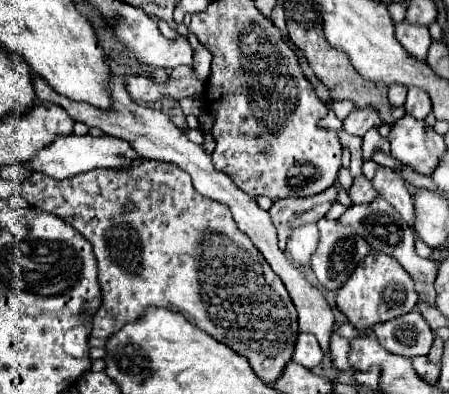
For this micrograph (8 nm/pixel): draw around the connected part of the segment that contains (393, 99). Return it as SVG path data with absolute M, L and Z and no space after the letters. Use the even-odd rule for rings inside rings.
M391 85L389 87L389 103L393 107L403 107L405 95L407 95L407 89L405 87L401 87L401 85Z

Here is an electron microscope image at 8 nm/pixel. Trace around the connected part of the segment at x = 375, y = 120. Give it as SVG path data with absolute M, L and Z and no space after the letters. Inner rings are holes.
M355 109L345 121L343 121L343 129L349 135L357 135L363 137L371 127L379 127L383 121L377 117L377 113L373 113L371 109Z

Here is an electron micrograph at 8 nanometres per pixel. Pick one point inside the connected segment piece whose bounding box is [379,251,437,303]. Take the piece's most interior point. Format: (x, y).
(423, 272)

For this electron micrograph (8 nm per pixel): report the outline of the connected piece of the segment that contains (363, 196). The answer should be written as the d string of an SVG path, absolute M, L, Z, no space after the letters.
M359 175L353 179L353 185L349 189L349 199L353 201L353 205L363 205L363 203L371 203L377 199L377 191L373 189L371 181L365 175Z

